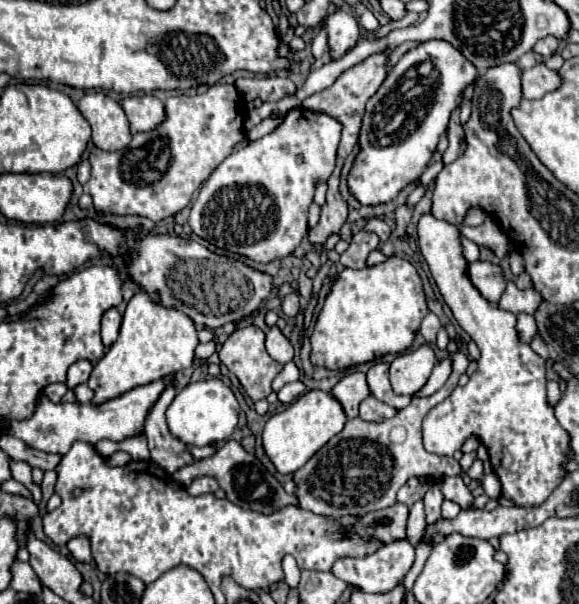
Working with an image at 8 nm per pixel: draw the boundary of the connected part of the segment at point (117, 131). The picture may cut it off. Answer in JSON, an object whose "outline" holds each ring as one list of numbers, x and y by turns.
{"outline":[[86,93,76,107,90,123,92,143,98,149,118,151,130,143,128,119,114,99,104,93]]}

